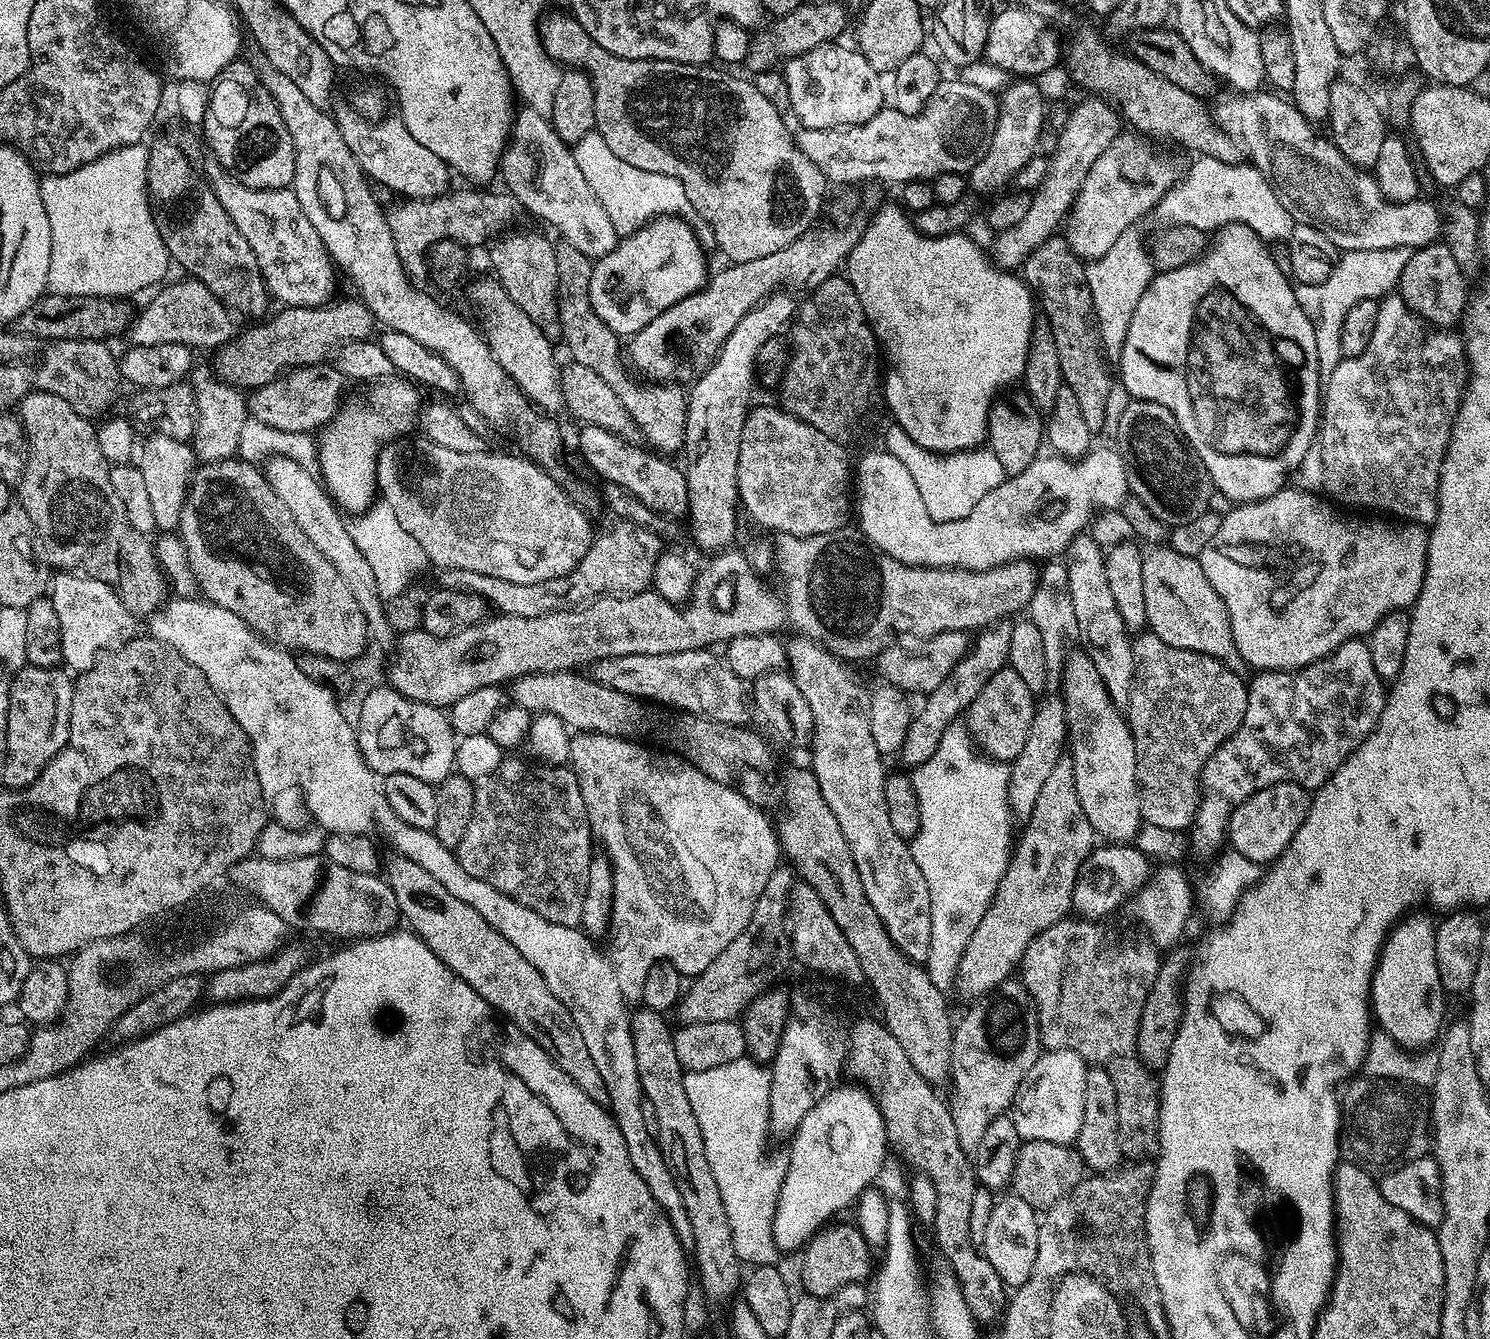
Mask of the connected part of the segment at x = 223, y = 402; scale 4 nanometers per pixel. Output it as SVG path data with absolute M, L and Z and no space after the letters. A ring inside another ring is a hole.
M197 363L189 373L189 381L195 394L196 426L190 441L197 461L212 463L231 459L238 451L242 427L249 419L247 399L235 385L216 377L208 363Z

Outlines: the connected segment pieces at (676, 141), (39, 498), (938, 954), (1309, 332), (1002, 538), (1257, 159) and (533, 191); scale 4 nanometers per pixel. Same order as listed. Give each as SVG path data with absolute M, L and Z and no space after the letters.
M552 10L543 17L540 24L540 43L544 45L546 54L554 59L561 66L567 66L569 69L583 70L591 77L594 92L594 112L596 114L596 129L600 136L606 142L606 146L610 146L610 150L614 150L614 154L618 158L622 158L622 162L626 162L630 166L634 166L638 170L646 170L647 172L661 172L667 176L677 176L682 182L682 186L686 190L686 198L692 196L692 168L696 168L704 178L708 178L710 182L718 182L722 178L722 174L728 170L728 166L732 164L732 156L734 156L734 142L736 142L736 126L738 120L742 120L742 112L740 112L740 94L742 94L742 86L750 86L753 81L745 78L743 75L731 76L731 71L725 70L723 67L701 66L699 64L679 64L678 62L666 62L665 60L631 60L630 58L618 58L614 54L610 54L606 50L602 50L602 46L598 46L598 42L594 42L594 38L590 38L590 34L586 34L586 30L582 30L582 26L576 20L575 16Z
M43 390L29 392L18 405L18 415L20 421L24 423L24 432L28 436L28 465L26 466L26 474L20 485L18 485L18 504L26 510L26 513L30 516L30 521L37 528L37 534L40 536L40 543L43 544L48 563L56 570L79 570L83 575L93 576L102 582L106 582L116 591L122 603L132 611L133 617L151 617L152 613L157 611L169 599L170 585L161 571L159 561L156 559L153 541L145 533L134 530L134 526L130 526L130 518L126 518L126 506L122 506L122 498L118 498L118 493L116 493L110 482L110 463L103 456L102 450L99 449L99 442L96 437L97 429L94 424L88 421L91 419L87 415L74 411L70 406L70 402L66 402L62 398Z
M960 722L950 725L946 734L942 734L942 742L938 742L934 758L922 762L910 772L920 815L920 827L910 840L910 845L914 861L922 870L930 890L932 937L926 967L930 982L934 982L934 986L938 986L938 990L945 994L953 991L962 954L978 922L982 922L982 914L986 914L998 890L998 882L1002 882L1002 874L1006 874L1008 862L1014 855L1014 815L1008 803L1011 773L1011 767L1007 763L979 752L972 733Z
M1227 224L1224 228L1219 229L1215 233L1214 239L1209 243L1207 252L1204 255L1199 256L1193 264L1187 264L1186 266L1179 268L1178 270L1170 270L1169 272L1162 272L1153 275L1152 281L1148 284L1148 289L1146 294L1142 294L1142 298L1138 302L1138 306L1134 310L1134 318L1130 318L1130 330L1126 330L1126 342L1122 346L1118 357L1118 363L1120 363L1120 376L1118 372L1118 380L1124 383L1124 388L1128 392L1133 392L1131 395L1137 400L1156 400L1157 403L1161 404L1170 411L1177 418L1183 418L1183 416L1192 416L1192 420L1196 423L1196 432L1200 435L1200 440L1202 443L1208 447L1208 453L1203 453L1202 463L1205 468L1208 469L1208 476L1212 480L1215 491L1220 492L1228 500L1234 500L1237 505L1239 504L1252 504L1256 500L1265 500L1274 495L1274 493L1279 492L1281 488L1285 487L1289 483L1288 475L1303 462L1308 456L1308 451L1313 451L1314 441L1318 436L1318 425L1320 423L1320 418L1322 415L1322 377L1320 375L1320 367L1318 366L1318 346L1316 344L1316 339L1314 338L1314 326L1310 322L1310 318L1306 318L1306 314L1302 310L1302 306L1298 302L1296 297L1296 288L1294 287L1293 281L1289 279L1286 275L1284 277L1284 272L1282 269L1276 265L1276 260L1274 257L1268 253L1267 248L1269 248L1265 241L1261 240L1258 234L1254 234L1249 228L1242 224Z
M1093 447L1077 464L1055 454L1038 456L1021 474L1007 477L994 490L990 490L966 518L952 519L946 523L930 518L914 478L898 458L887 450L870 452L854 468L854 504L860 522L859 531L877 551L912 567L962 568L985 572L986 569L999 568L1016 560L1052 560L1063 555L1073 539L1091 525L1099 509L1116 510L1129 499L1128 470L1123 455L1115 447L1112 448Z
M1257 90L1243 94L1228 94L1211 109L1212 119L1235 144L1239 144L1250 164L1268 179L1278 202L1292 216L1296 224L1305 224L1330 238L1341 253L1356 250L1388 250L1408 247L1413 250L1435 244L1442 236L1442 213L1425 198L1395 204L1382 194L1375 175L1363 168L1355 168L1331 139L1319 136L1313 125L1296 109L1295 103L1272 90Z
M530 107L521 109L515 113L512 134L501 156L499 171L501 181L504 180L503 187L518 198L525 213L556 228L565 243L581 250L588 259L604 257L615 248L620 237L606 210L587 185L572 148L558 136L549 119Z

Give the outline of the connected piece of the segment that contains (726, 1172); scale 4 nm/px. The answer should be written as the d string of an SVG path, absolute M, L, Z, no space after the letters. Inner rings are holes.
M751 1058L726 1062L726 1066L714 1066L714 1070L702 1070L701 1072L685 1071L684 1085L686 1086L686 1098L690 1098L690 1106L698 1118L698 1126L702 1130L702 1142L706 1142L706 1158L710 1162L710 1170L714 1170L714 1182L718 1182L718 1194L722 1194L722 1206L726 1206L726 1218L730 1222L730 1234L734 1238L734 1250L737 1261L748 1263L748 1266L759 1266L761 1264L775 1265L777 1263L778 1249L772 1237L772 1223L776 1213L776 1203L780 1197L780 1187L784 1181L784 1175L788 1169L787 1163L775 1164L770 1157L764 1156L764 1147L770 1141L768 1130L768 1119L770 1118L770 1082L772 1073L763 1063Z

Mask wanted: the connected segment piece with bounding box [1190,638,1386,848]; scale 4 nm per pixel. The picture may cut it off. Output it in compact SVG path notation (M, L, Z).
M1353 638L1346 641L1342 646L1338 646L1336 652L1332 652L1326 658L1322 658L1310 666L1298 668L1295 672L1269 672L1267 670L1260 670L1253 676L1256 677L1250 680L1248 684L1248 701L1246 702L1246 714L1242 718L1242 726L1238 726L1238 730L1231 738L1208 759L1200 775L1200 794L1202 799L1196 811L1196 819L1193 820L1190 829L1193 842L1200 848L1216 848L1220 843L1223 845L1228 835L1228 823L1232 817L1233 810L1242 802L1246 802L1246 798L1258 794L1258 790L1266 790L1275 784L1301 784L1303 788L1309 790L1322 787L1334 774L1334 770L1338 770L1338 766L1342 766L1342 762L1346 762L1348 755L1374 731L1376 723L1380 721L1380 715L1384 709L1386 699L1385 681L1381 680L1378 670L1374 670L1374 662L1370 659L1368 645L1360 638Z

